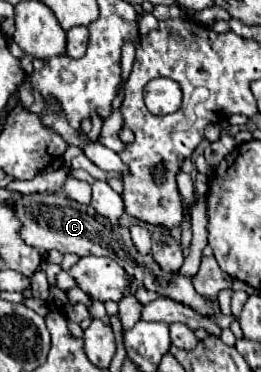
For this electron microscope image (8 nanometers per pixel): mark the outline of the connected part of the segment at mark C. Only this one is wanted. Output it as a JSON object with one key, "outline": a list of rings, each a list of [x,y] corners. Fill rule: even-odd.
{"outline":[[[32,193],[32,195],[26,195],[22,201],[18,201],[16,209],[18,209],[18,219],[22,221],[22,239],[28,245],[36,247],[38,251],[44,253],[44,251],[50,251],[50,249],[58,249],[62,253],[76,253],[80,257],[86,257],[86,255],[110,257],[122,269],[126,269],[128,277],[136,279],[140,287],[144,287],[148,291],[154,291],[160,297],[182,303],[182,305],[194,309],[202,317],[214,317],[216,313],[220,313],[218,299],[202,297],[194,289],[192,277],[182,275],[178,271],[174,271],[174,273],[162,271],[152,255],[142,255],[134,247],[128,227],[122,227],[118,223],[112,223],[108,217],[98,215],[92,205],[76,203],[76,201],[72,201],[64,195]]]}

